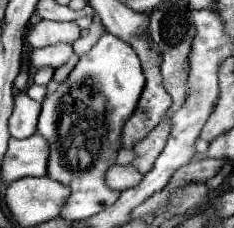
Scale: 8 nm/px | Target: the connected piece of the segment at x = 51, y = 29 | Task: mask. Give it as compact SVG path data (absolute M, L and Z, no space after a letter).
M39 21L35 27L27 29L27 41L31 47L47 47L55 43L73 43L79 37L77 23L57 23Z

